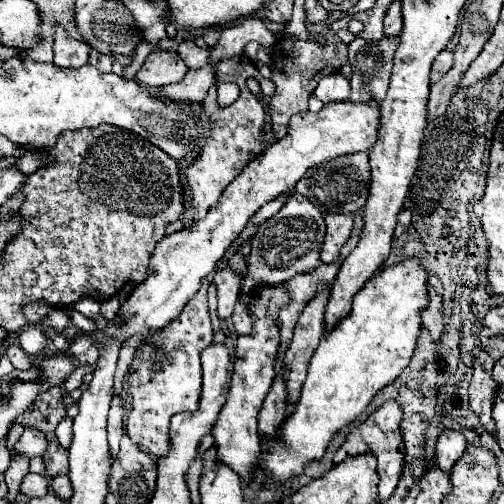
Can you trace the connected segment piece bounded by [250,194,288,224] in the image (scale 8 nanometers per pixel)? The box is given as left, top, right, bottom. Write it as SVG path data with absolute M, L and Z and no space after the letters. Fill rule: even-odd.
M280 194L276 200L272 200L272 202L268 202L268 204L264 204L256 214L254 214L254 218L250 220L250 222L254 222L254 224L258 224L260 220L266 220L268 216L272 216L272 214L276 214L282 206L284 206L284 202L286 202L286 198L288 198L288 194Z

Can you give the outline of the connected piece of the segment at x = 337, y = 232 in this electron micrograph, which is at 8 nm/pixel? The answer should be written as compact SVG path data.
M326 214L326 238L324 238L324 246L322 246L322 262L332 262L342 244L348 240L350 232L352 232L352 214Z

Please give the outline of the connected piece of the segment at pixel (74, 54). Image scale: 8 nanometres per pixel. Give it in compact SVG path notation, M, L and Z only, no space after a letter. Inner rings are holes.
M54 24L54 64L62 68L80 68L88 64L90 46L82 40L70 38L62 24Z

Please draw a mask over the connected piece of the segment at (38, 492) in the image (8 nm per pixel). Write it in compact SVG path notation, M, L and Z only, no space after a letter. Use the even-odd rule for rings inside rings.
M28 472L22 480L22 486L20 490L28 496L28 498L36 498L36 496L44 496L48 492L48 480L40 474L34 474L34 472Z

